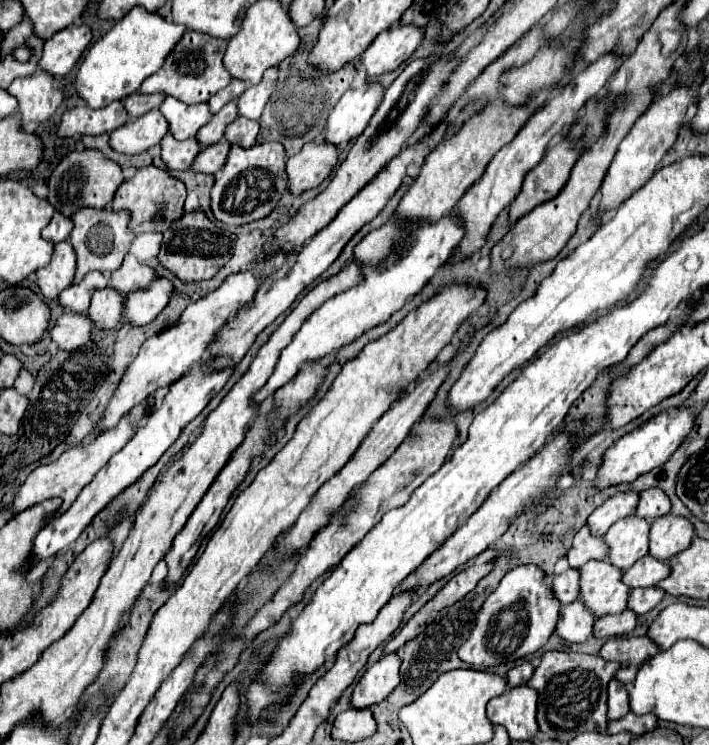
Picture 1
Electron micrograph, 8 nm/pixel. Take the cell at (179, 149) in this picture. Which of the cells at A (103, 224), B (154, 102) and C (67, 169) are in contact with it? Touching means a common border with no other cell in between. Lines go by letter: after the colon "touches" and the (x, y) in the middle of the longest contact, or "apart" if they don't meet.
A: apart
B: apart
C: apart

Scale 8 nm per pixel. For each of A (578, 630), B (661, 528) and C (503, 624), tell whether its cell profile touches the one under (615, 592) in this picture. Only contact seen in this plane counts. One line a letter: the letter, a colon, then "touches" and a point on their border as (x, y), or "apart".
A: touches (587, 607)
B: apart
C: apart

